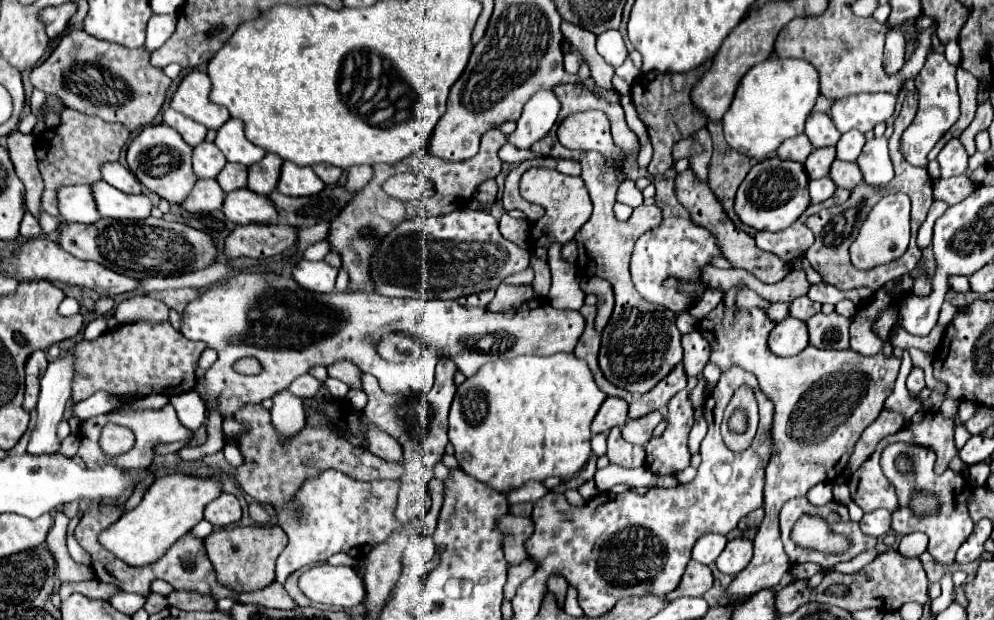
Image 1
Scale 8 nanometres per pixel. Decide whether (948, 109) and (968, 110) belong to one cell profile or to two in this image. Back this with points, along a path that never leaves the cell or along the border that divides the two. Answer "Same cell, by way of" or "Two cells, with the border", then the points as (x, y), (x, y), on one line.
Two cells, with the border (929, 162), (927, 156), (930, 151), (932, 151), (943, 135), (956, 124), (961, 115), (956, 83), (957, 68)

